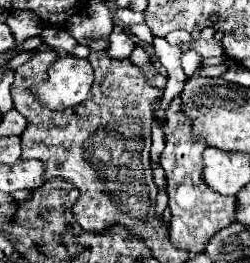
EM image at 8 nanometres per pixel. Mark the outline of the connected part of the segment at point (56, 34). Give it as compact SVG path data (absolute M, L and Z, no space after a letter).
M43 27L41 31L41 39L53 47L53 49L63 49L63 51L73 51L73 47L77 47L77 41L65 31L65 29L57 29L57 27Z

